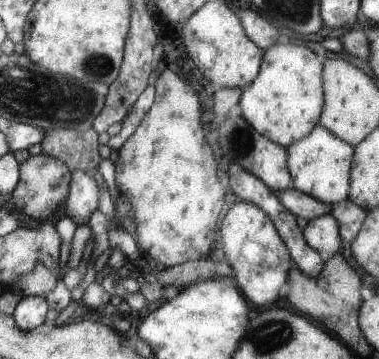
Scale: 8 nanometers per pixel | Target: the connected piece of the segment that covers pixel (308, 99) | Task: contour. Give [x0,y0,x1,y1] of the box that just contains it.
[239,43,323,147]

